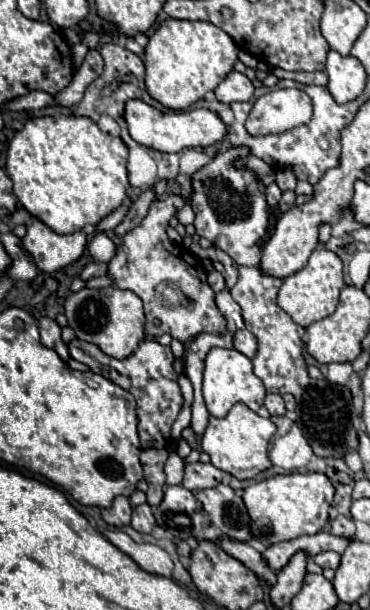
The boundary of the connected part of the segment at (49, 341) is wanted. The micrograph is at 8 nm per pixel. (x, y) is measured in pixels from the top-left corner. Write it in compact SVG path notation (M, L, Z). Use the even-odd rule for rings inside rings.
M48 317L40 319L40 339L42 339L42 343L44 343L46 347L54 349L54 351L60 355L62 361L68 361L68 359L70 359L68 345L62 341L60 333L62 333L62 331L60 331L60 327L58 327L58 323L56 323L54 319L48 319Z

